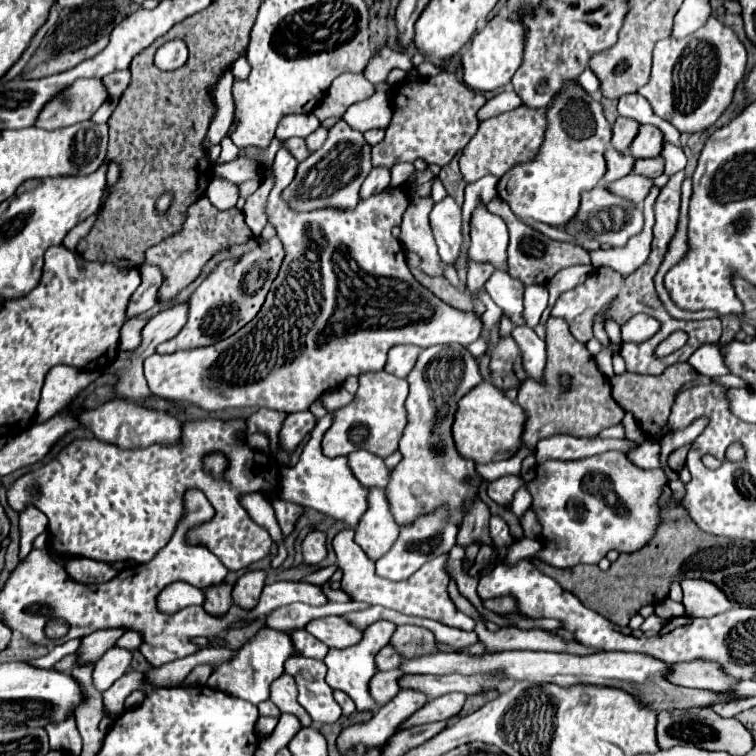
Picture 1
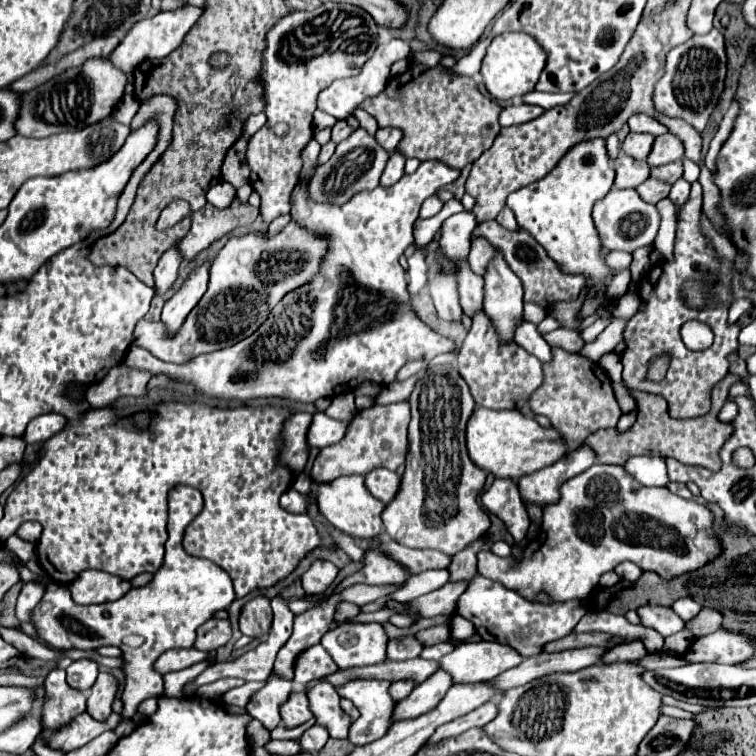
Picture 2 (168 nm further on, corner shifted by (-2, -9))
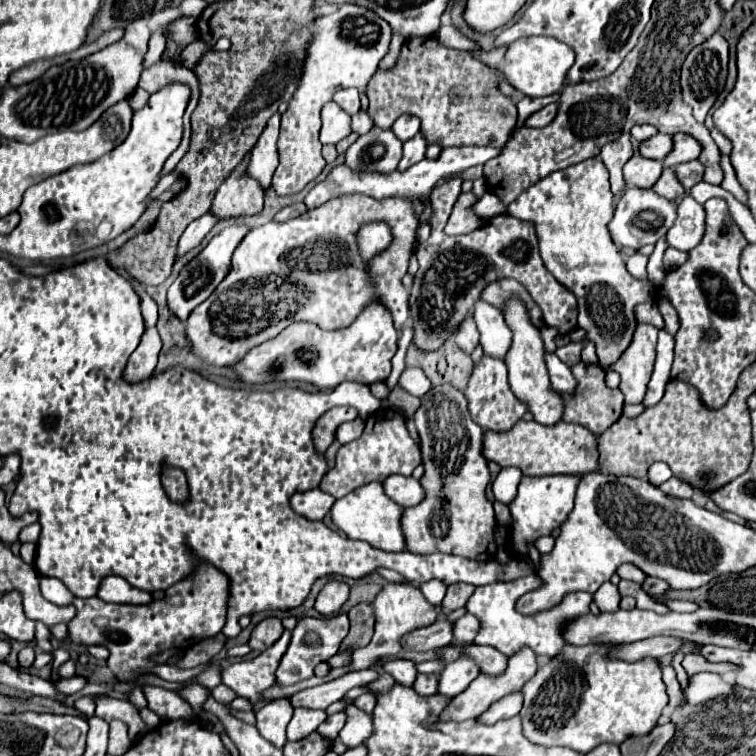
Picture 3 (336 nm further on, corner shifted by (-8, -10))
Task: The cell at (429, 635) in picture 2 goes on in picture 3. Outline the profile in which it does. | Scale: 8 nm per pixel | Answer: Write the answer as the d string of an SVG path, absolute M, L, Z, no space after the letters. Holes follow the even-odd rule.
M465 614L463 618L459 618L455 622L455 628L453 628L453 634L455 634L455 640L457 642L463 642L463 644L469 644L473 642L473 638L477 636L481 624L479 620L473 616L473 614Z

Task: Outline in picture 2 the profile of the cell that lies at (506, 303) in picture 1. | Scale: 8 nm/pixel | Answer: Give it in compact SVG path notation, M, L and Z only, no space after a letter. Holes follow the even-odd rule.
M521 321L515 329L515 341L525 349L529 351L531 355L535 355L539 361L549 361L551 357L551 347L543 341L541 333L537 331L537 325L535 323L529 323L529 321Z

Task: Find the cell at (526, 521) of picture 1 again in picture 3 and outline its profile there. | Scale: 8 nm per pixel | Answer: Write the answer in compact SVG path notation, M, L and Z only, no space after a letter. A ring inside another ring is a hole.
M511 298L505 304L503 316L505 316L505 322L509 322L509 328L513 330L513 346L509 348L509 354L505 358L511 390L519 398L519 402L523 402L527 406L527 410L533 414L535 422L553 426L563 416L563 398L561 398L561 394L551 390L549 374L547 374L547 366L545 366L545 346L543 346L541 334L531 324L531 320L525 312L525 304L521 304L521 300L517 300L517 298Z

